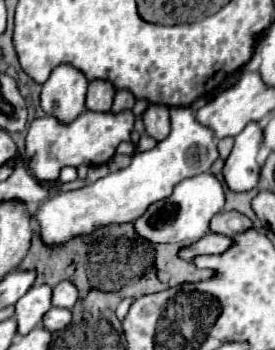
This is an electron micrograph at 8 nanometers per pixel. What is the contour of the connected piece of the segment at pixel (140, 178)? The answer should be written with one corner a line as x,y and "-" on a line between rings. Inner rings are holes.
173,107
171,113
171,135
159,141
151,151
137,153
129,167
109,173
83,189
59,193
39,203
35,219
39,221
39,233
47,245
59,245
75,235
91,233
97,225
135,221
149,205
167,199
179,181
211,169
219,157
215,133
195,119
191,107

